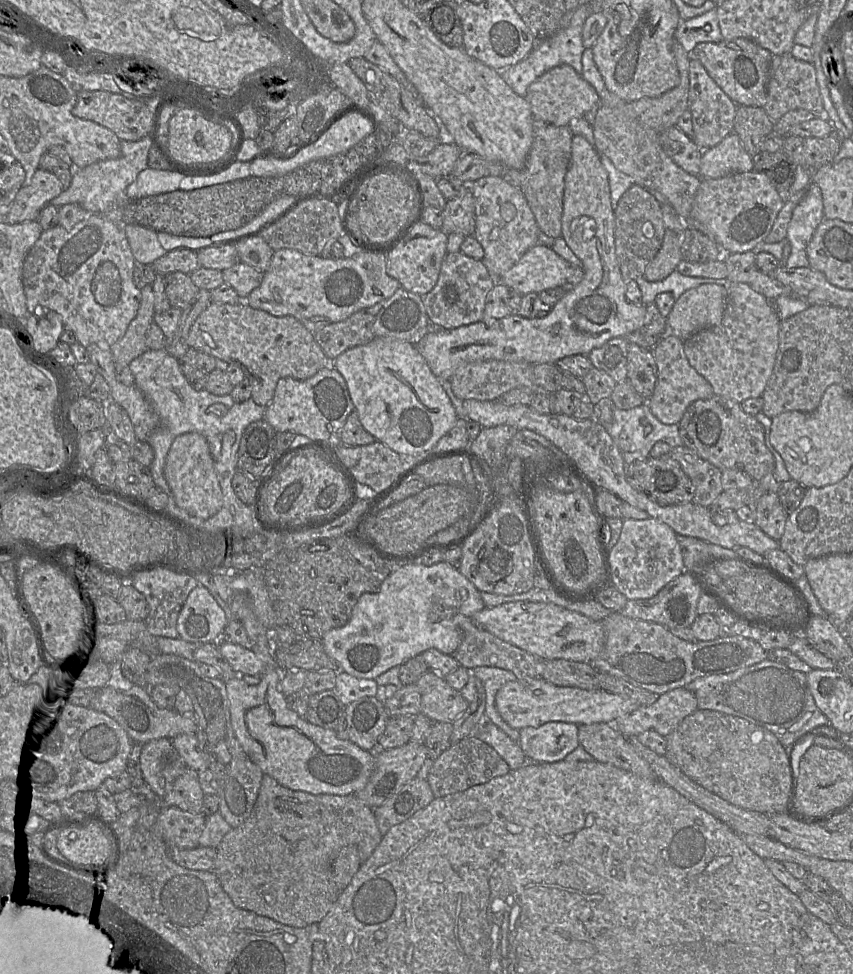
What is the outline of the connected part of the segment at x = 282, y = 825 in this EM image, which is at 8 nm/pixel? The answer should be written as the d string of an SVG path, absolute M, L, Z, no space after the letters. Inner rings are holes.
M264 774L250 815L241 825L232 828L217 846L213 872L237 907L288 926L303 928L319 923L342 892L335 884L331 872L332 862L340 850L346 846L355 846L362 864L371 856L382 837L374 809L355 795L339 796L295 791Z

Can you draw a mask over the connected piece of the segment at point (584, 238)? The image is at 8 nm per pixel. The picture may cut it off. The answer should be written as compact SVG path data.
M581 135L572 139L571 159L565 175L562 213L562 235L569 248L581 260L584 277L579 284L554 305L545 316L525 318L509 315L500 320L478 321L450 330L428 332L415 346L440 380L451 380L461 366L475 361L502 360L536 364L556 364L572 355L587 355L615 337L626 337L641 329L646 316L646 306L637 305L626 298L626 280L623 279L615 249L615 215L611 204L608 173L594 145Z

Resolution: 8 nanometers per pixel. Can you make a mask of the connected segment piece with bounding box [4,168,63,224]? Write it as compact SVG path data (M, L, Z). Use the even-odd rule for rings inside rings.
M38 168L27 186L23 186L7 208L5 223L16 224L37 220L41 210L62 192L59 179Z

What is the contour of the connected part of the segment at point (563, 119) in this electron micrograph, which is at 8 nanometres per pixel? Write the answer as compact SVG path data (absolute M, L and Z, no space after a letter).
M569 65L554 67L537 78L525 96L529 102L534 120L541 120L555 126L568 126L573 118L584 115L600 105L600 97L595 88Z

